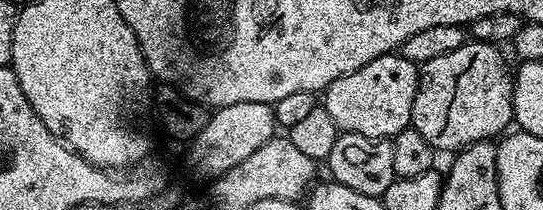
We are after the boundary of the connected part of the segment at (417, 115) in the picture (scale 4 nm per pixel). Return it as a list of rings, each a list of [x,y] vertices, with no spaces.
[[[468,41],[444,57],[421,64],[410,121],[435,152],[457,153],[473,143],[485,143],[514,123],[514,75],[498,51],[493,43]]]

